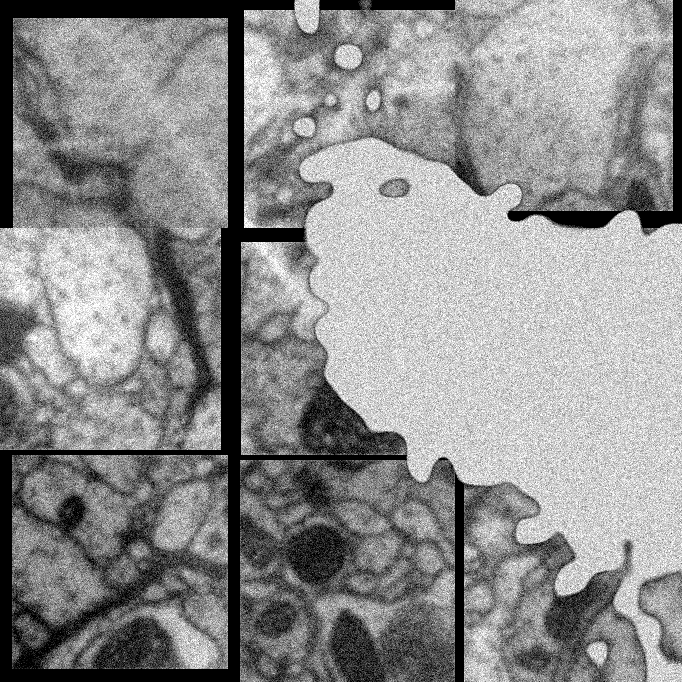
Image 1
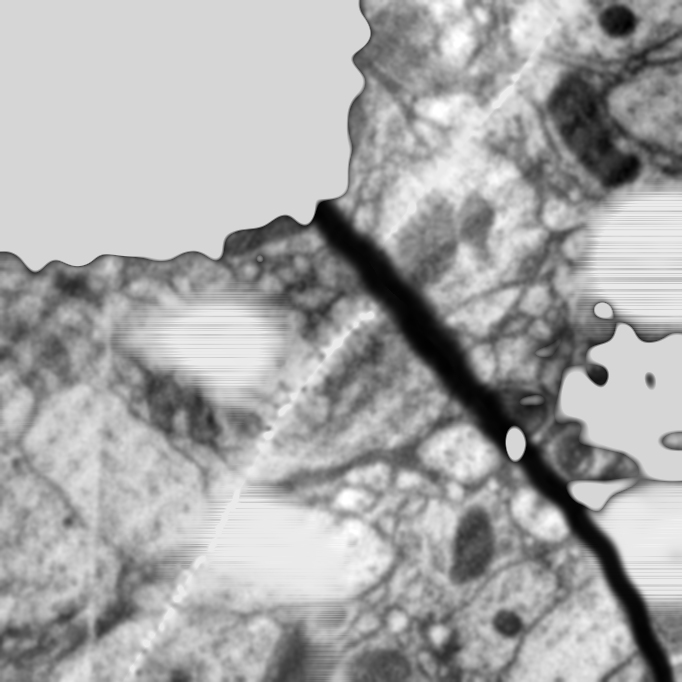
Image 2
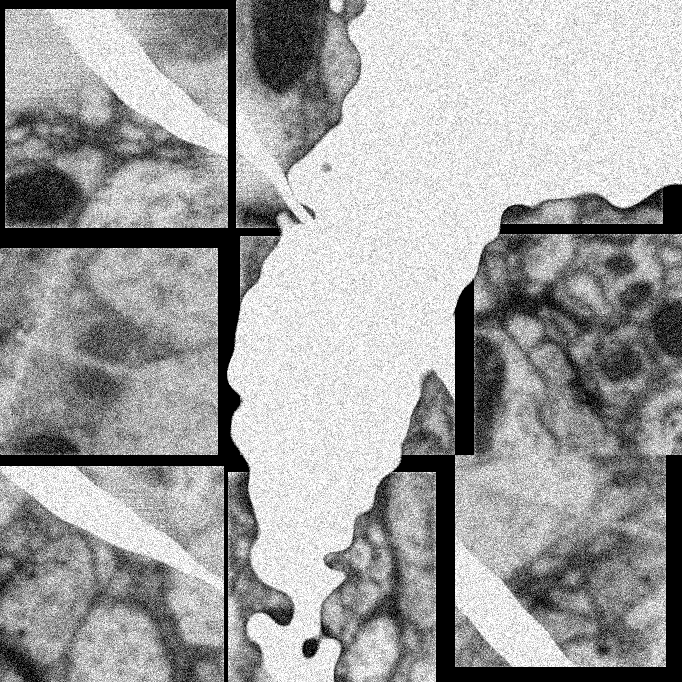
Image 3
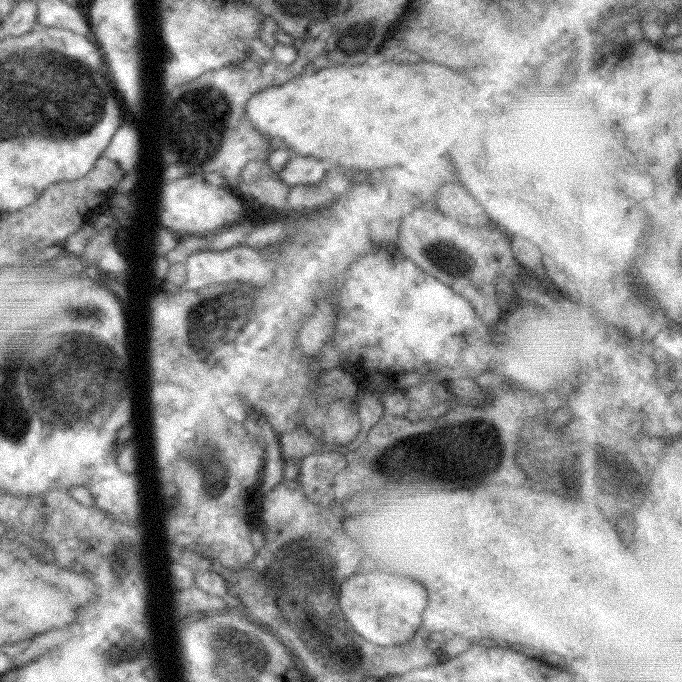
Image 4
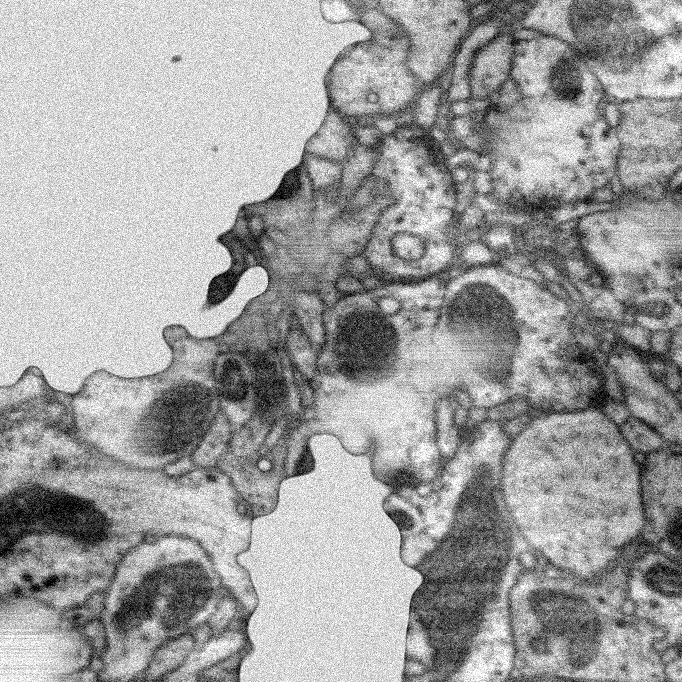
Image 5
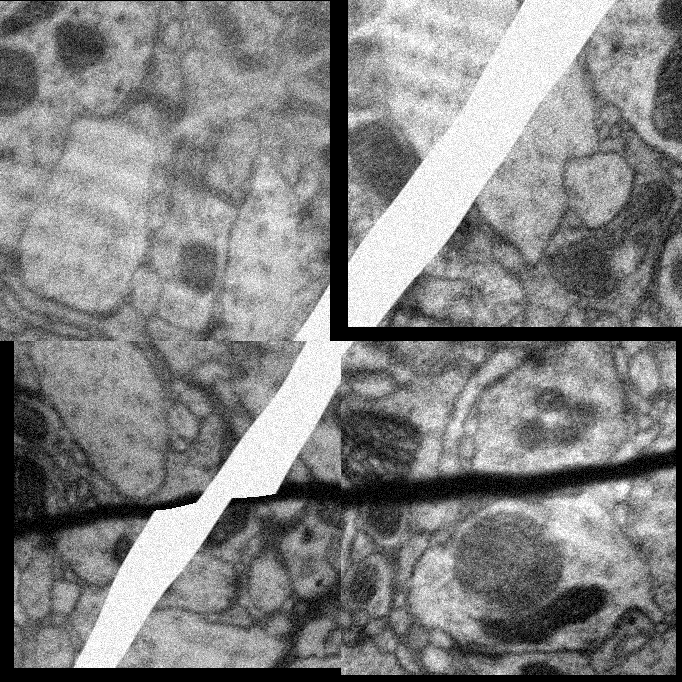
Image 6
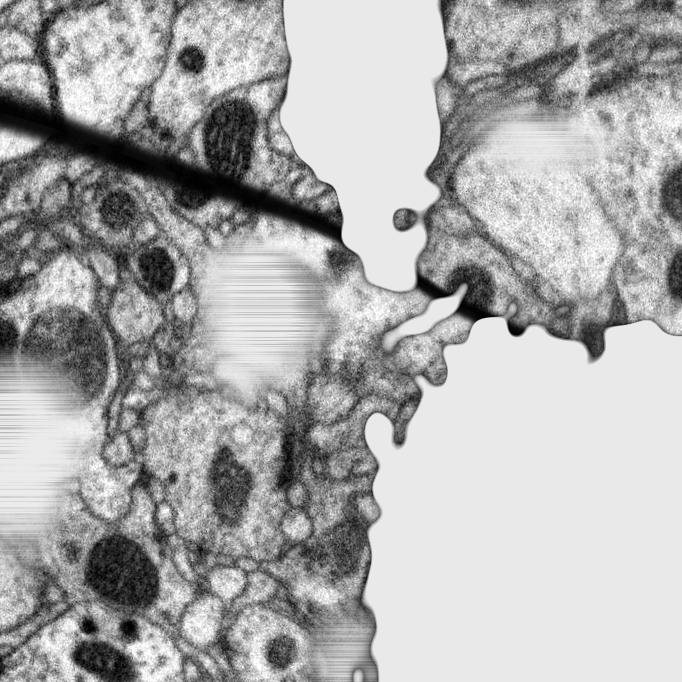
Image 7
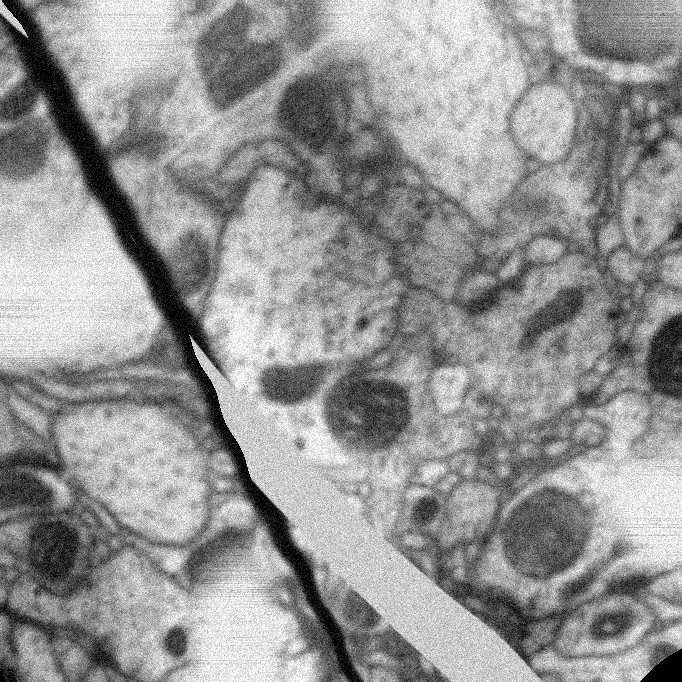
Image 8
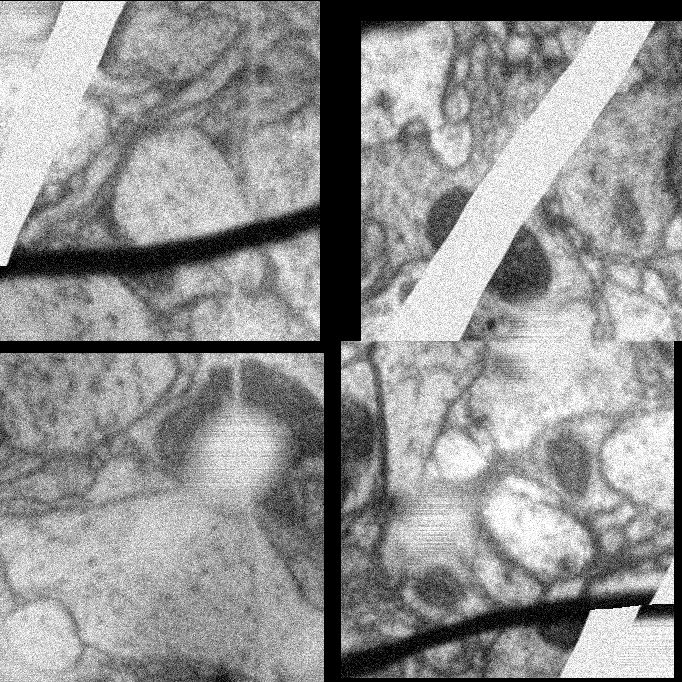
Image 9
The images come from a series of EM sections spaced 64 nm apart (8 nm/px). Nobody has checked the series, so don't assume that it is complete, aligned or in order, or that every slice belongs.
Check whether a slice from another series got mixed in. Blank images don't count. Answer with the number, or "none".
5

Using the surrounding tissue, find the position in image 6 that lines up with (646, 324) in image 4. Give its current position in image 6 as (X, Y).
(166, 65)

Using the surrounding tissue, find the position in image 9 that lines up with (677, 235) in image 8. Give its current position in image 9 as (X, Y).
(602, 336)

